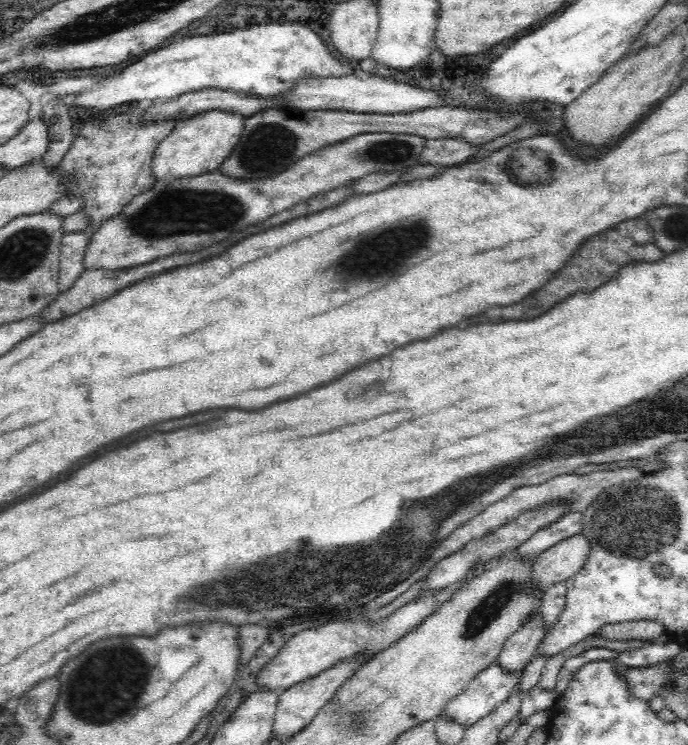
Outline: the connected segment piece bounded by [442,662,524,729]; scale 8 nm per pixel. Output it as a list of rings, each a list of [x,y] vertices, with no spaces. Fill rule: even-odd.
[[[497,662],[490,664],[468,684],[466,690],[445,705],[443,714],[448,720],[455,720],[465,729],[490,714],[518,686],[524,669],[516,676],[504,671]]]

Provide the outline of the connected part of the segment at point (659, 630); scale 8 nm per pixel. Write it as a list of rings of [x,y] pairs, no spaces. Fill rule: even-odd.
[[[632,620],[618,624],[604,624],[599,635],[606,640],[652,640],[667,630],[657,620]]]

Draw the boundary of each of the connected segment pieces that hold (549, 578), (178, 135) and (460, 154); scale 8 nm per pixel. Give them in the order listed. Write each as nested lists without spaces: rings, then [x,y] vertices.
[[[582,534],[566,538],[542,552],[532,579],[544,589],[565,582],[585,566],[592,551],[589,538],[582,537]]]
[[[206,111],[204,114],[176,122],[172,132],[160,141],[151,160],[150,170],[154,180],[196,178],[209,172],[218,172],[222,163],[234,150],[242,136],[245,118],[226,111]]]
[[[430,139],[425,142],[418,164],[444,167],[459,165],[474,156],[480,147],[470,146],[470,143],[458,139]]]

